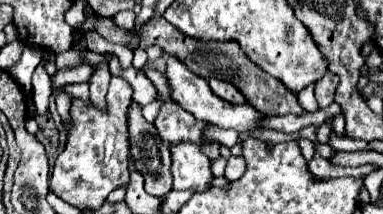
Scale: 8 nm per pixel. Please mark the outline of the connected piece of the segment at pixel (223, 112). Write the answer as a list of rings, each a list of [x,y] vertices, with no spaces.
[[[171,56],[167,60],[167,72],[165,72],[169,84],[171,84],[171,98],[181,104],[185,110],[193,112],[197,116],[197,120],[205,120],[209,124],[215,124],[219,128],[231,128],[237,130],[239,134],[245,132],[255,132],[255,130],[263,130],[263,122],[265,122],[265,114],[259,112],[257,108],[253,108],[251,104],[229,104],[227,100],[221,100],[217,94],[213,94],[213,90],[209,88],[205,78],[199,78],[197,74],[189,72],[185,68],[185,64],[181,64],[181,60],[177,60],[175,56]]]

